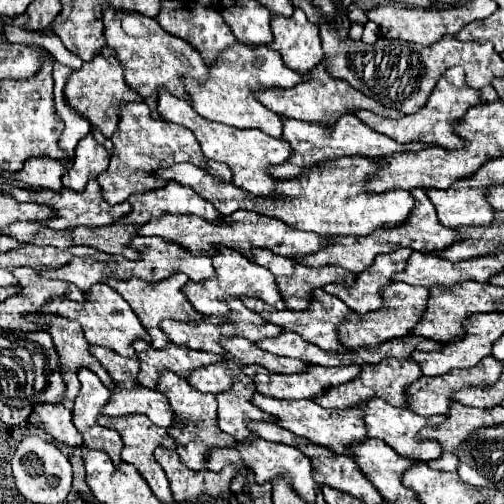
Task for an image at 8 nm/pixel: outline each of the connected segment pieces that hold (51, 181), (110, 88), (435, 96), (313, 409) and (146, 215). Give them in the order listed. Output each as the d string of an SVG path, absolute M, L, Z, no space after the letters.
M33 157L31 161L25 161L23 173L31 173L31 187L33 189L53 189L59 191L61 177L65 173L65 165L59 161L51 161L49 157Z
M95 55L89 63L83 63L79 71L71 71L67 77L67 85L63 89L65 101L71 109L83 115L91 127L99 129L107 139L117 129L117 107L121 101L141 101L141 97L129 89L123 81L123 67L119 67L117 59L109 59L103 55Z
M447 69L447 73L443 73L443 77L437 81L431 97L427 99L427 103L413 115L405 115L401 119L387 119L387 117L379 117L371 111L363 111L357 109L355 117L359 117L359 121L363 121L367 127L371 127L377 133L383 133L387 137L393 137L397 143L411 143L411 141L421 141L421 143L429 143L435 147L443 147L443 149L457 149L459 145L463 145L463 139L455 137L451 125L453 121L459 121L459 117L463 117L463 113L473 107L483 103L483 97L479 91L471 89L465 85L463 81L463 69Z
M255 393L251 403L257 405L259 409L263 409L265 413L269 413L271 417L275 417L277 425L281 425L283 429L287 429L299 437L305 437L321 447L327 447L335 453L349 455L349 445L353 441L367 439L363 413L359 413L359 409L323 409L315 401L301 401L301 399L283 401L283 399L275 399L275 397L265 397L261 393Z
M169 181L163 189L153 189L151 193L131 195L127 201L131 203L131 213L123 217L125 225L143 225L151 217L161 217L165 213L193 213L207 221L217 221L221 217L209 201L177 181Z

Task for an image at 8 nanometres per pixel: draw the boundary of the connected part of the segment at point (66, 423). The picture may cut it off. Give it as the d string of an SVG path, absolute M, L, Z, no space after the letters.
M37 403L29 415L29 423L41 427L53 439L71 447L81 447L83 439L71 421L71 409L63 403Z

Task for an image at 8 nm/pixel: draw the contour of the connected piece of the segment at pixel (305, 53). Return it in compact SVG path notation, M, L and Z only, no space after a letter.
M295 9L291 17L275 15L271 19L271 31L275 39L269 47L281 55L283 63L289 69L307 73L317 63L321 63L323 49L319 27L307 21L303 9Z

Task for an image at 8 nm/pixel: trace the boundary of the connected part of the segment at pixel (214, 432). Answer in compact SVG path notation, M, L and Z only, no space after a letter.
M163 369L159 373L155 391L161 391L171 403L171 409L175 413L175 425L171 425L167 431L177 443L179 459L189 469L193 469L193 471L203 471L205 469L203 457L207 455L207 449L223 447L223 445L227 445L227 447L235 445L235 439L227 437L227 433L219 431L219 427L215 425L215 421L217 421L217 399L215 399L213 393L201 393L201 391L193 389L183 377L171 373L169 369Z

